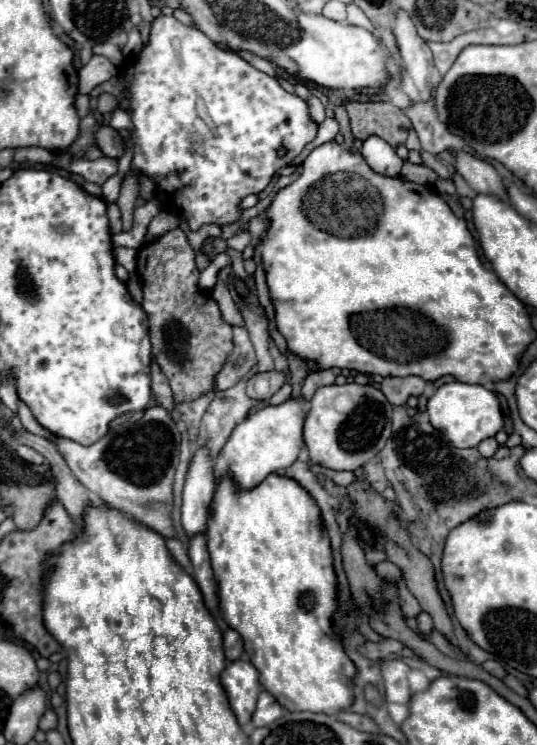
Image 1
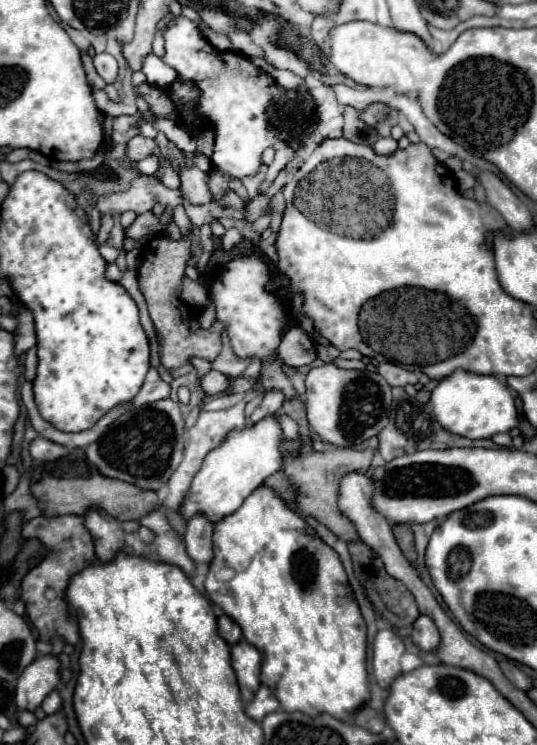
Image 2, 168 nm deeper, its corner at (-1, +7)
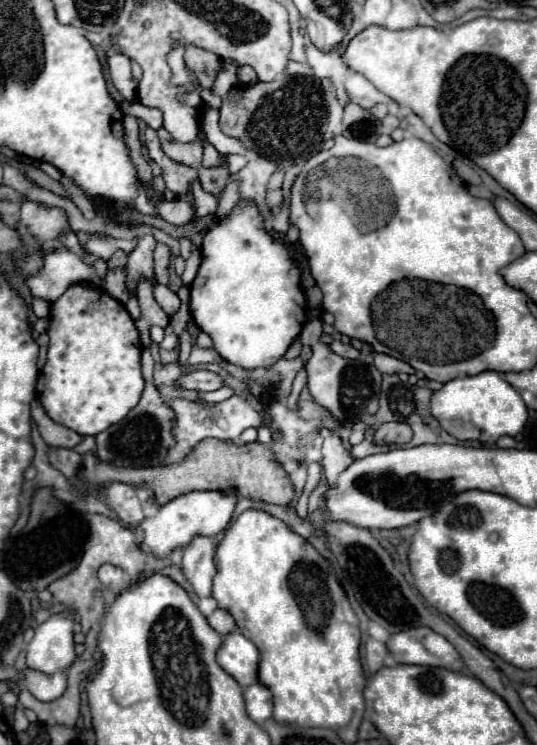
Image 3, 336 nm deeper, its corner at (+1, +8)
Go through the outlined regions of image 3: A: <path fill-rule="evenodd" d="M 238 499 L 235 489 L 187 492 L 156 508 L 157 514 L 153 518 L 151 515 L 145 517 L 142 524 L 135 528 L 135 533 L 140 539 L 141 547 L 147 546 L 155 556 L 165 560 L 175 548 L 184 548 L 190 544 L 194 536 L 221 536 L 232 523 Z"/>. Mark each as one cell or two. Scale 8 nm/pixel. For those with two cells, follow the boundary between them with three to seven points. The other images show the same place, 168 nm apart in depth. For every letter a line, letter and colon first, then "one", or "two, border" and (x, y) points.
A: one

